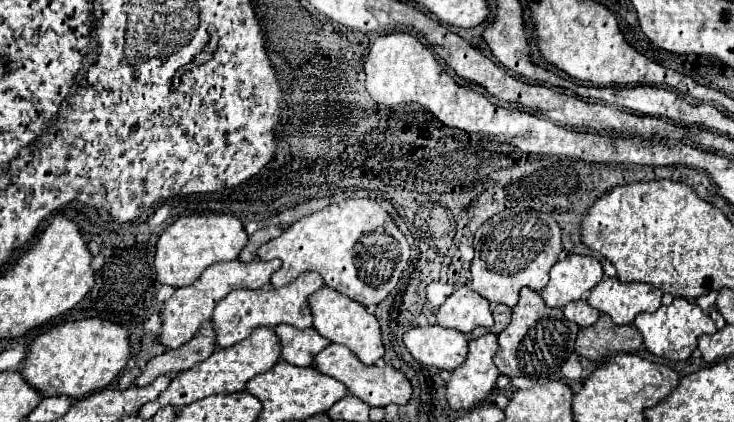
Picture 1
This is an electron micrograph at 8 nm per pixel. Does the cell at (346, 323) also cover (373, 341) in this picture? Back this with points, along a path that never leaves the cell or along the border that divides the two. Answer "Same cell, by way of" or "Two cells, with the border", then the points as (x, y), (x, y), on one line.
Same cell, by way of (358, 329)

